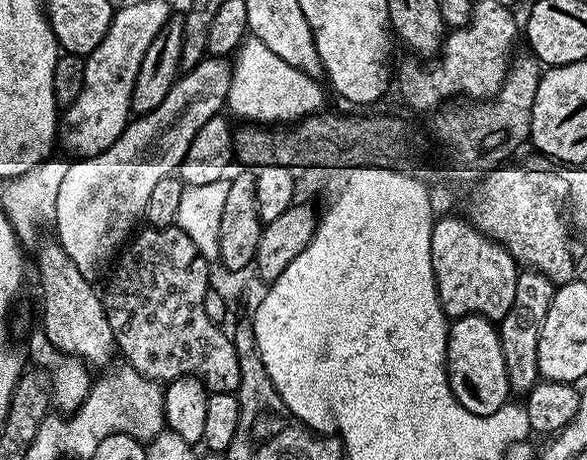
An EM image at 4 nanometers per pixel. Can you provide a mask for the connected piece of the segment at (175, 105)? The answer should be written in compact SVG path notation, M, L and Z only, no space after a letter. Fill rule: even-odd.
M206 56L193 69L181 72L176 85L170 87L170 95L166 95L166 99L162 99L162 103L158 103L154 111L139 114L135 119L129 120L120 138L106 152L97 157L82 157L71 162L69 170L63 176L62 187L58 190L54 230L60 236L57 237L58 243L70 255L74 267L78 267L84 277L96 279L104 268L109 268L118 250L133 236L137 228L136 220L144 217L146 203L150 203L154 186L179 170L182 159L186 159L186 151L190 151L190 143L194 143L194 135L198 135L198 130L207 121L221 116L232 82L232 66L231 60Z

